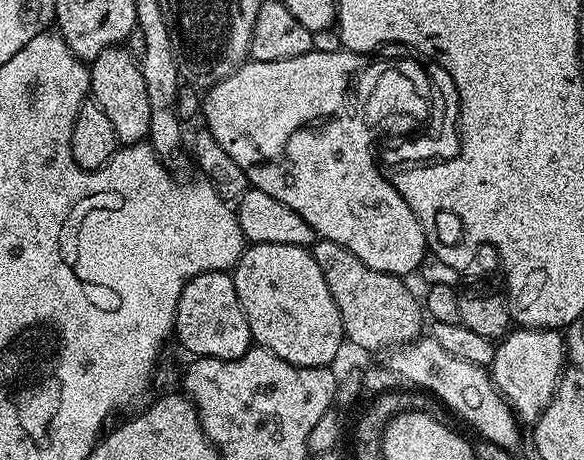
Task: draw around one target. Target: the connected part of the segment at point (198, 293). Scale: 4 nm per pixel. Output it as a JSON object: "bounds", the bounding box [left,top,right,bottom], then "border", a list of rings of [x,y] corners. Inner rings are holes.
{"bounds":[174,270,252,360],"border":[[[222,270],[202,272],[186,283],[182,296],[178,296],[174,338],[189,350],[189,355],[202,358],[234,360],[252,349],[250,324],[246,324],[242,304],[238,304],[231,273]]]}

